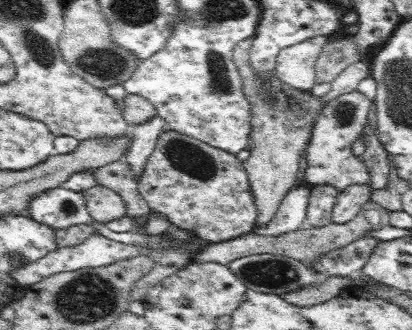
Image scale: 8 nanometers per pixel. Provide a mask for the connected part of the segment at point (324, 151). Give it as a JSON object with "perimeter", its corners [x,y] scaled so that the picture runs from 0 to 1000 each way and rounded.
{"perimeter":[[[859,276],[811,297],[786,324],[755,400],[757,421],[738,455],[748,488],[738,509],[740,545],[752,564],[803,558],[823,585],[867,555],[900,564],[898,512],[881,470],[859,467],[854,433],[879,409],[898,327],[905,321],[908,315],[886,285]]]}

